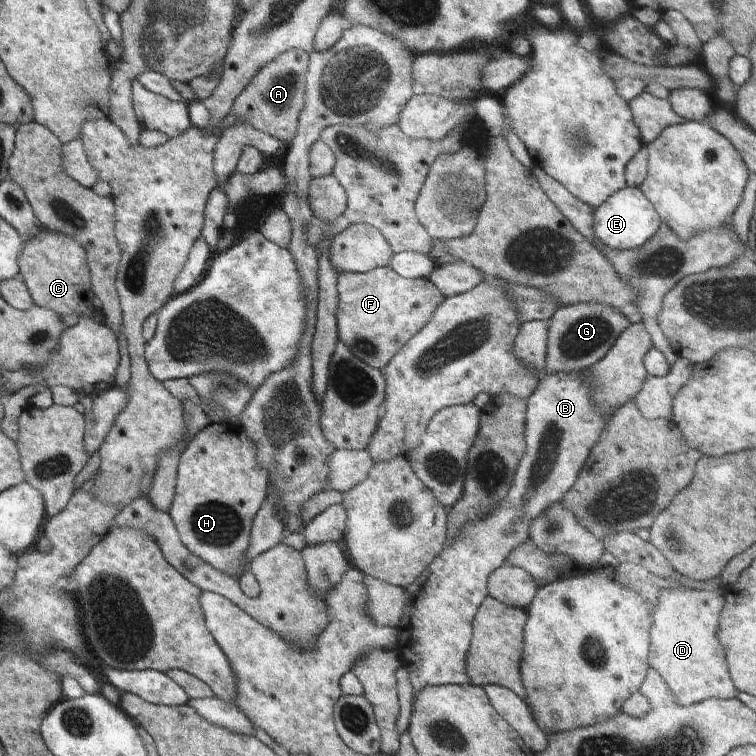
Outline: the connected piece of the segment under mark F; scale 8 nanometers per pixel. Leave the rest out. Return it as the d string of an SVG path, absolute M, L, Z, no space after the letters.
M389 266L365 273L339 273L337 291L339 340L356 358L376 370L382 370L446 300L429 277L404 278Z

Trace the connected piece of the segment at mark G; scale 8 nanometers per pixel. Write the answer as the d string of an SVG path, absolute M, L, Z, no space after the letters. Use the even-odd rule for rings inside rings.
M598 303L558 306L549 320L545 373L587 371L603 359L630 321L618 310Z

